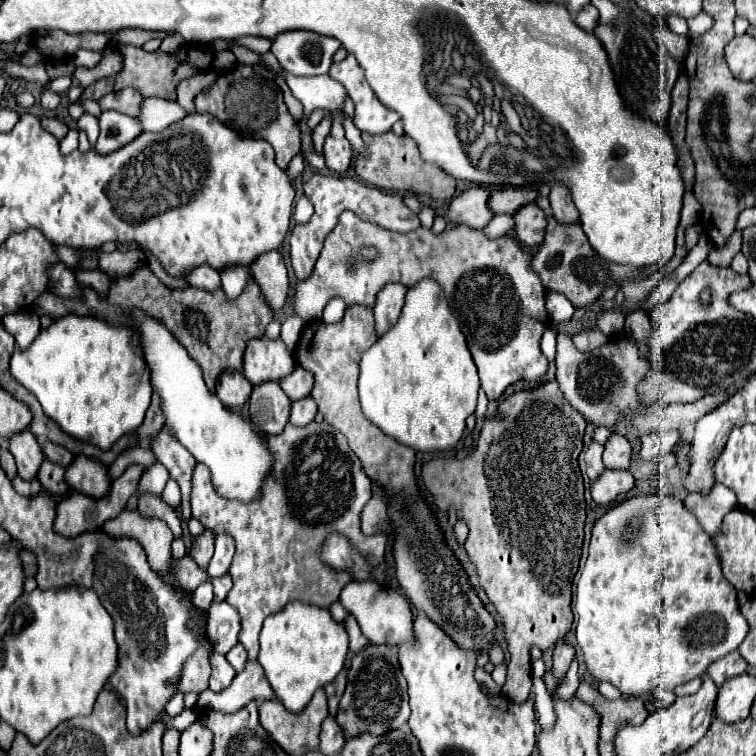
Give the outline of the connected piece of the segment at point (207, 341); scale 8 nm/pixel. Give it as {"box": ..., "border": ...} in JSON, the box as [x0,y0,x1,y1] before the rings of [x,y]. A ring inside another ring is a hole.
{"box":[108,267,272,389],"border":[[[142,267],[134,275],[112,281],[108,299],[116,307],[144,309],[150,317],[164,323],[168,331],[186,347],[188,355],[200,363],[204,381],[210,389],[214,389],[214,383],[222,371],[242,371],[246,343],[250,339],[264,337],[266,325],[272,321],[272,311],[254,281],[248,281],[246,289],[234,301],[226,301],[222,291],[210,295],[208,291],[196,287],[168,289],[148,267]]]}

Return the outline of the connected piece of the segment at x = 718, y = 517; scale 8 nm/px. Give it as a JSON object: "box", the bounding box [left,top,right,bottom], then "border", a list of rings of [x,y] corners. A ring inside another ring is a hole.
{"box":[684,483,736,535],"border":[[[714,483],[706,495],[690,493],[684,505],[698,517],[704,531],[714,531],[712,535],[716,535],[722,529],[724,515],[736,507],[736,495],[726,485]]]}

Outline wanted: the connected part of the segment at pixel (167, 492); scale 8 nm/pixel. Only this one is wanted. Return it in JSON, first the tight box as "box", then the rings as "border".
{"box":[162,479,180,507],"border":[[[170,479],[166,483],[166,489],[162,491],[162,497],[166,497],[166,503],[170,503],[172,507],[176,507],[180,503],[180,487],[174,479]]]}

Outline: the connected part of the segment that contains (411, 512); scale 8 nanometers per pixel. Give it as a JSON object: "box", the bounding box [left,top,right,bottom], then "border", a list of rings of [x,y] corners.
{"box":[296,305,496,651],"border":[[[354,305],[346,309],[346,315],[340,323],[328,325],[318,321],[304,327],[296,347],[298,365],[314,373],[316,383],[312,397],[318,403],[318,411],[324,415],[324,421],[346,435],[348,445],[360,457],[370,479],[378,481],[386,489],[388,511],[396,531],[396,577],[406,597],[416,609],[424,611],[434,623],[438,623],[462,649],[488,651],[488,647],[494,643],[496,623],[468,583],[468,575],[464,573],[462,565],[444,543],[430,507],[420,497],[414,479],[414,449],[398,443],[394,437],[388,437],[362,413],[356,387],[358,367],[362,353],[370,349],[376,339],[372,309]]]}

